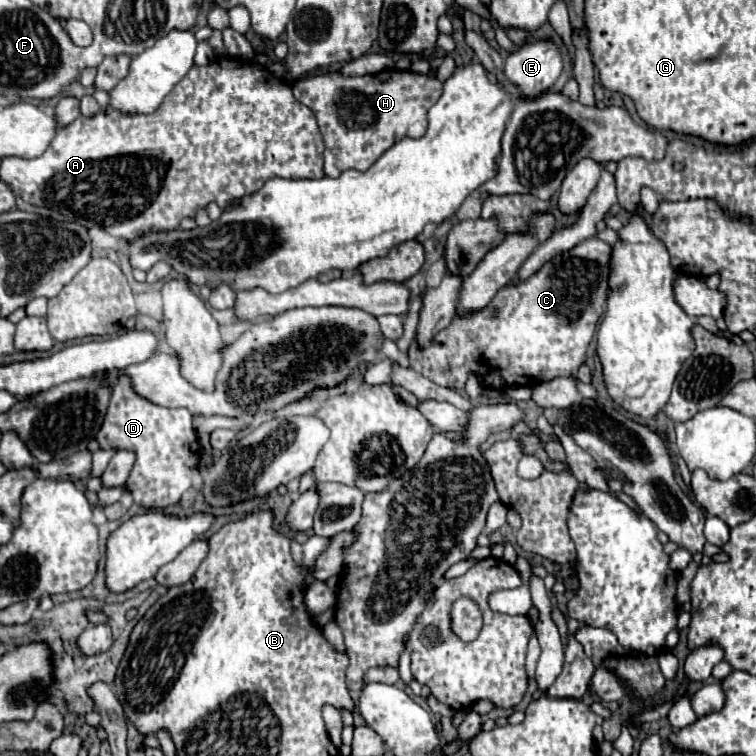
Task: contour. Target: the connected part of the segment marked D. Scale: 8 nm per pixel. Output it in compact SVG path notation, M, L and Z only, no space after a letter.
M120 375L112 387L110 405L104 423L98 431L98 443L102 449L132 449L136 463L126 481L134 503L142 507L168 507L180 501L182 493L194 485L196 467L200 461L200 445L192 427L192 415L188 409L166 409L132 389L128 375Z

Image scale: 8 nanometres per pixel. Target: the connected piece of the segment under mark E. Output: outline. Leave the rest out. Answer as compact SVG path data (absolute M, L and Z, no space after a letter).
M552 39L524 43L516 53L510 53L504 65L506 77L522 89L524 95L540 95L550 89L564 67L560 45Z

